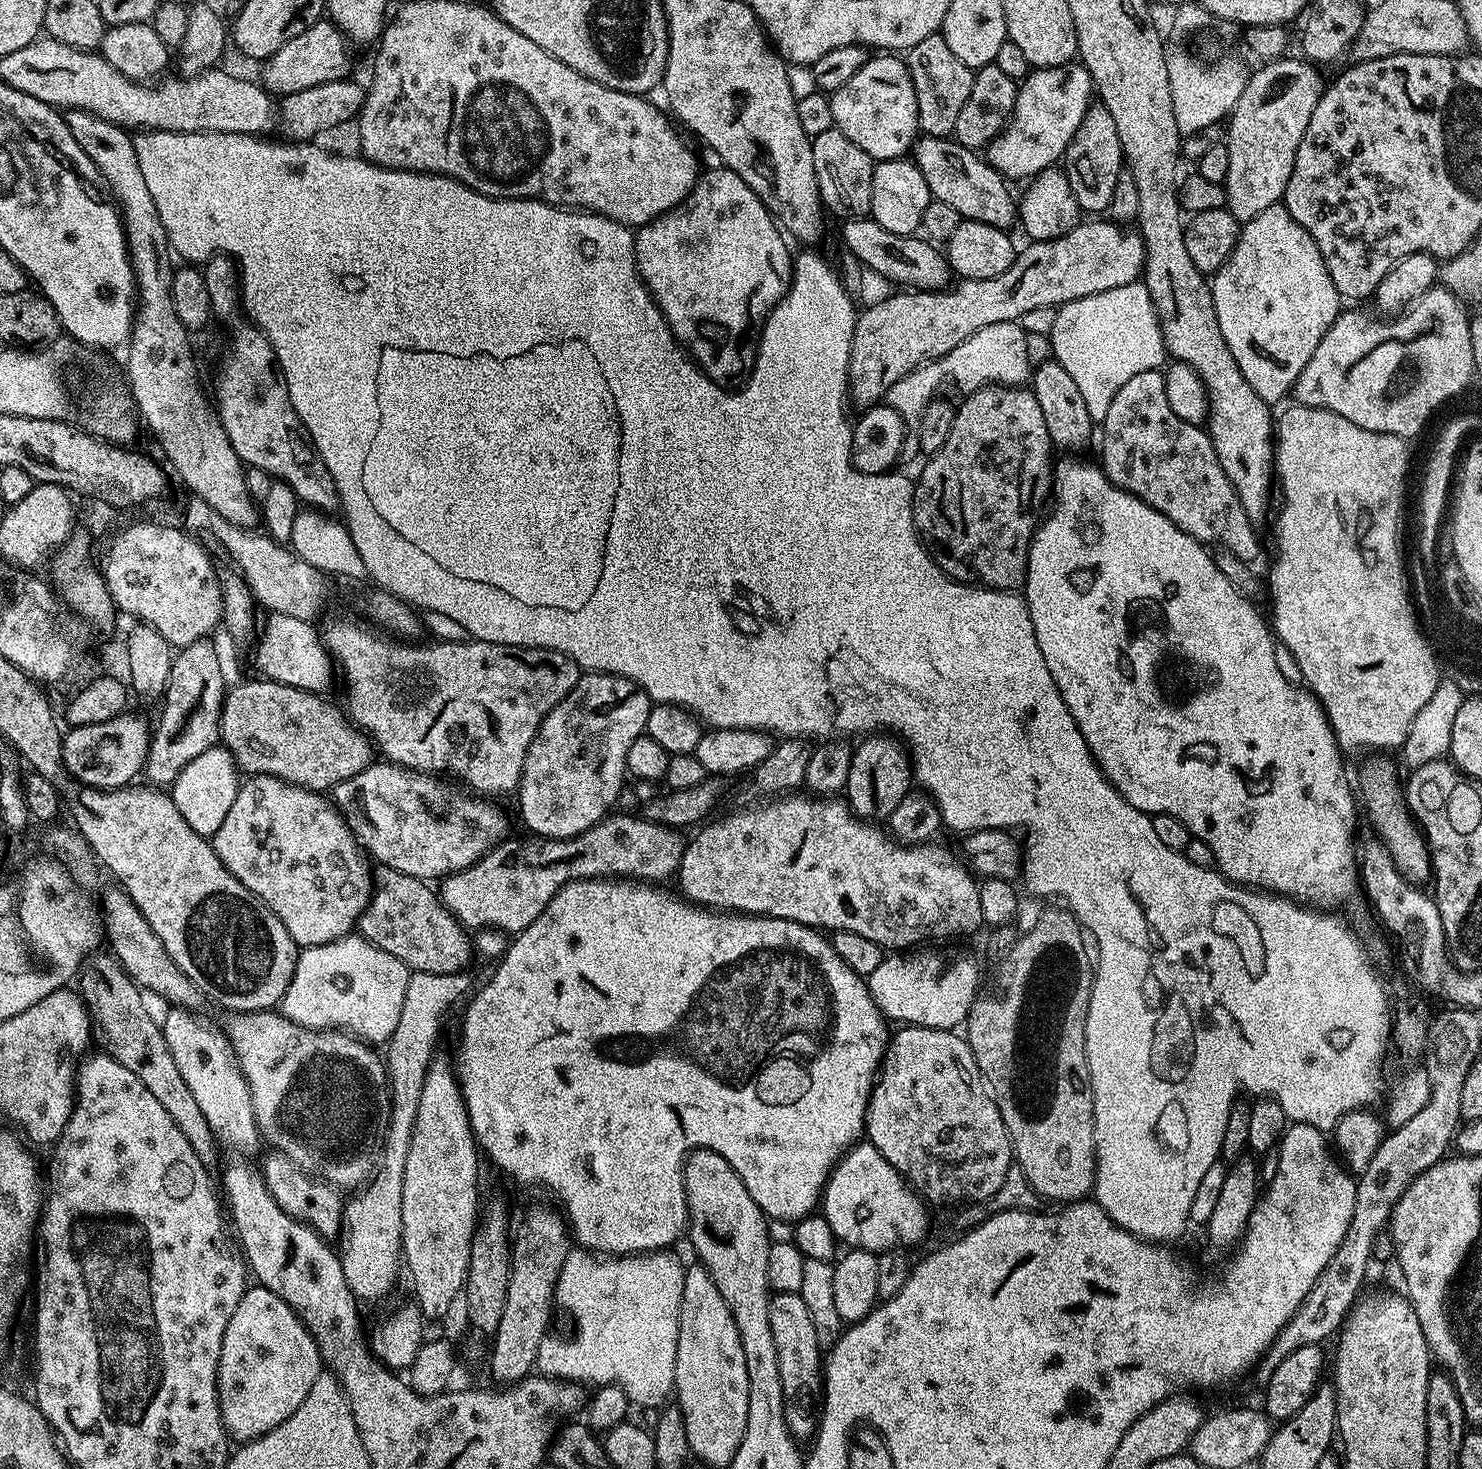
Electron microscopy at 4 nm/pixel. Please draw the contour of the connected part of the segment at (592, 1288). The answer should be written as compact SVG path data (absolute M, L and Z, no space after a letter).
M572 1250L564 1259L562 1270L558 1274L554 1300L557 1305L568 1311L570 1319L576 1323L576 1336L552 1336L546 1334L538 1346L535 1367L539 1375L550 1376L554 1380L563 1380L581 1386L599 1386L602 1384L617 1384L626 1394L629 1405L640 1408L652 1408L659 1410L669 1403L674 1392L676 1382L676 1351L678 1350L678 1322L680 1321L680 1302L682 1300L682 1286L684 1285L685 1265L680 1265L680 1260L675 1256L675 1251L661 1250L658 1252L641 1252L630 1256L613 1256L601 1258L587 1250Z

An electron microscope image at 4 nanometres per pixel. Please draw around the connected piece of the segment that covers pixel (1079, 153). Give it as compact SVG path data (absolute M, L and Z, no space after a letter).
M1096 102L1088 108L1082 126L1078 126L1078 134L1070 142L1062 157L1064 173L1068 175L1070 190L1074 190L1074 198L1078 198L1078 206L1084 214L1104 214L1110 206L1110 198L1114 198L1114 182L1118 182L1118 174L1125 167L1124 147L1118 142L1118 130L1114 126L1114 118L1110 118L1110 110Z

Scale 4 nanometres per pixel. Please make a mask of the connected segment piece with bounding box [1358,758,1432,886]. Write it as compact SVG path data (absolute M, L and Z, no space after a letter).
M1372 758L1368 765L1360 772L1360 788L1358 784L1358 796L1364 804L1368 807L1368 818L1372 822L1372 829L1375 835L1383 841L1386 850L1390 852L1390 856L1394 860L1405 879L1409 883L1417 886L1424 886L1432 879L1432 859L1428 854L1428 843L1424 841L1424 837L1416 823L1412 819L1412 813L1408 810L1408 803L1404 801L1404 784L1402 783L1402 776L1396 773L1396 768L1390 761L1384 760L1388 758Z

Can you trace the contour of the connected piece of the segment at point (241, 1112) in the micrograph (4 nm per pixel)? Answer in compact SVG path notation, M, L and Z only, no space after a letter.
M175 1006L167 1009L164 1020L162 1016L162 1027L164 1037L170 1046L170 1054L174 1054L174 1062L178 1066L178 1071L182 1073L182 1079L186 1086L190 1086L190 1094L194 1094L194 1099L198 1101L198 1107L206 1117L206 1122L212 1130L212 1135L221 1145L224 1144L237 1156L247 1158L254 1157L256 1151L262 1148L262 1137L256 1119L254 1118L254 1106L250 1102L250 1086L242 1074L239 1062L232 1049L232 1043L228 1041L227 1031L216 1024L211 1024L206 1017L200 1016L199 1011L190 1008L177 1008Z

